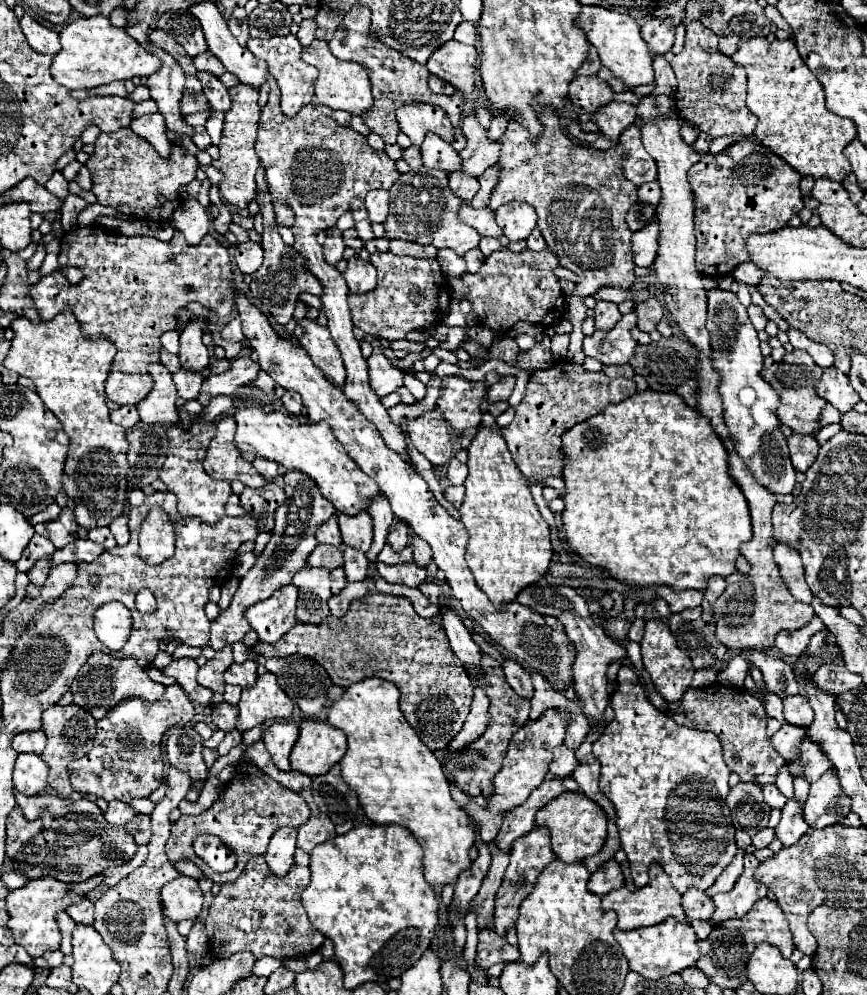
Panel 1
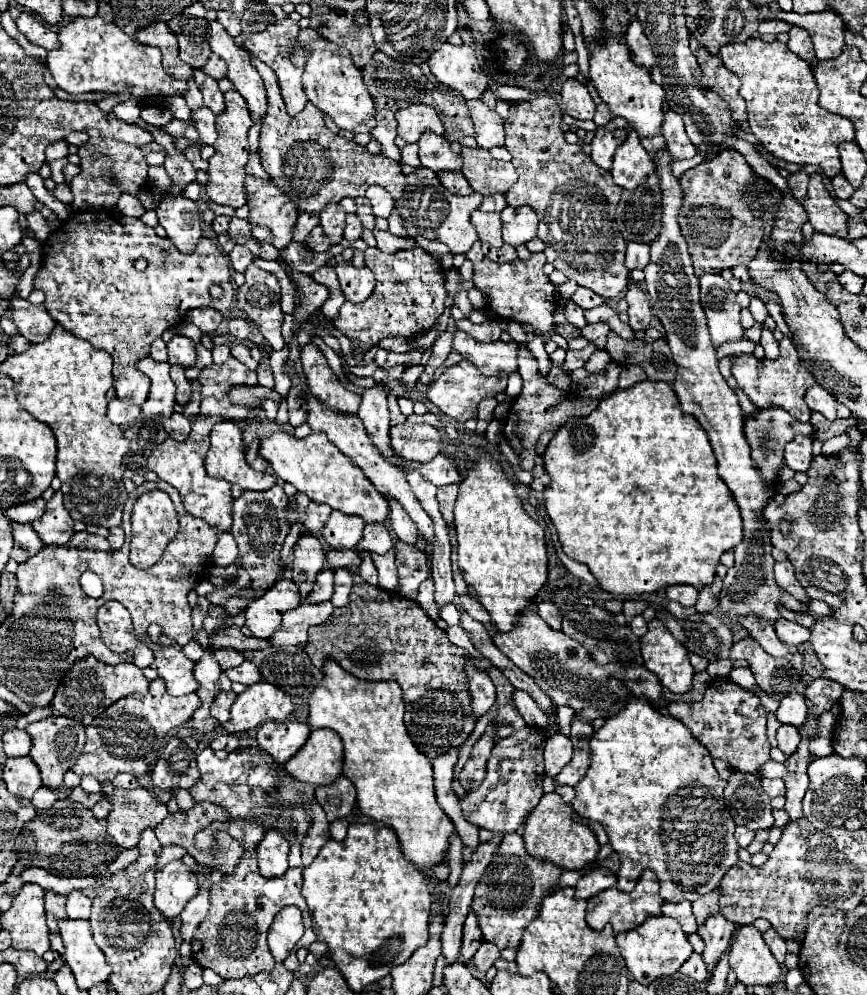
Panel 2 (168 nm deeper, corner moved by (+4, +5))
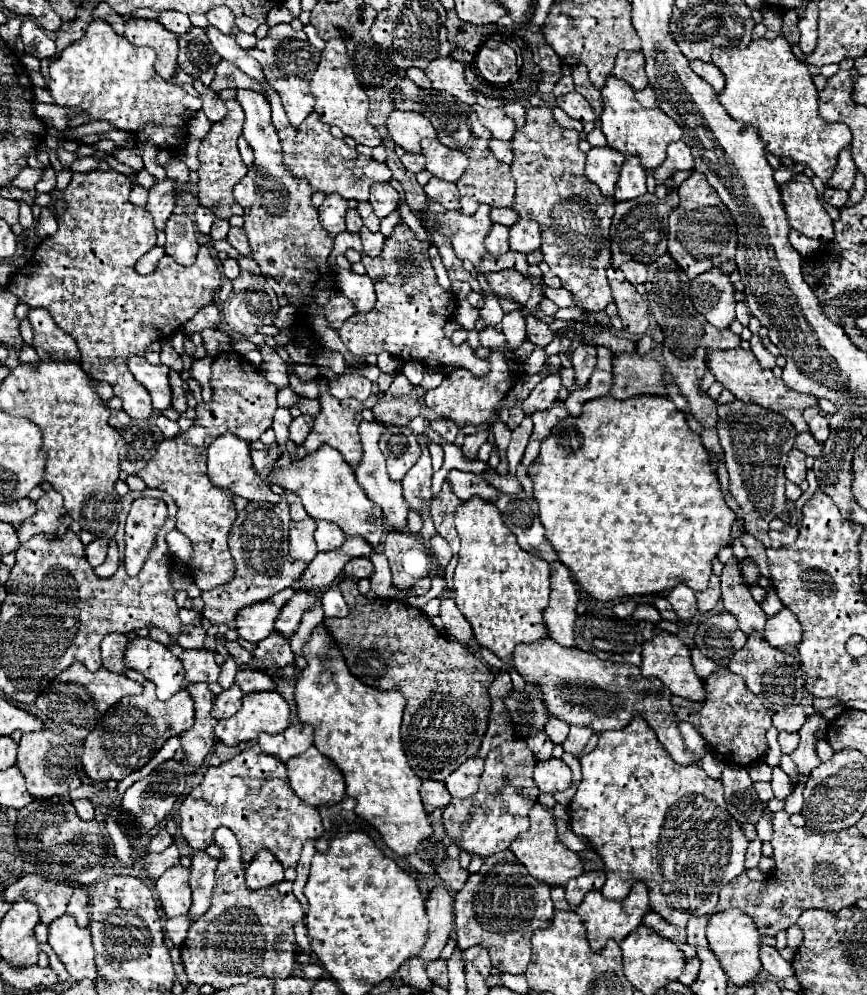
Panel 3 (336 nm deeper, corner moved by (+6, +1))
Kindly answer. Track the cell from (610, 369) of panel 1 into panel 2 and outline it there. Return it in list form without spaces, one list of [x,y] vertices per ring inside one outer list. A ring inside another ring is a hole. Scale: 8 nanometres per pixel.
[[[603,350],[603,352],[593,352],[591,356],[589,356],[589,360],[585,362],[585,370],[589,372],[589,374],[601,374],[601,372],[605,372],[605,368],[607,368],[607,364],[609,364],[609,354]]]

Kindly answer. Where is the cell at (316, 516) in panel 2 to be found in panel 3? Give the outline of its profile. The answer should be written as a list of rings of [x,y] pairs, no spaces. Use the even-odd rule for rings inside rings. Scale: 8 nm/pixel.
[[[287,492],[287,494],[285,494],[285,498],[287,498],[289,506],[291,506],[291,518],[293,518],[293,520],[305,520],[305,518],[309,518],[309,514],[305,512],[305,508],[303,508],[301,500],[299,500],[295,494]]]

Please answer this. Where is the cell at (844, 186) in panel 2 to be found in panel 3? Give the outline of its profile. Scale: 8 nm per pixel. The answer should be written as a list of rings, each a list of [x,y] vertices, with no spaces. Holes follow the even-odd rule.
[[[827,188],[825,194],[823,194],[823,198],[825,198],[831,206],[835,206],[835,208],[843,208],[845,202],[847,202],[847,192],[835,190],[835,188]]]

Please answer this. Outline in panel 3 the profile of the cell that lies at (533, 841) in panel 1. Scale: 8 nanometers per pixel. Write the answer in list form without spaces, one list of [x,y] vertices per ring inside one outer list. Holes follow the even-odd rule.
[[[511,850],[487,856],[481,870],[477,874],[471,874],[463,890],[459,890],[455,896],[457,944],[463,950],[471,946],[483,946],[489,952],[491,964],[495,968],[509,974],[523,974],[531,960],[531,944],[529,944],[531,932],[535,932],[537,928],[545,928],[545,924],[549,924],[549,920],[553,918],[553,902],[549,892],[551,886],[533,878]]]

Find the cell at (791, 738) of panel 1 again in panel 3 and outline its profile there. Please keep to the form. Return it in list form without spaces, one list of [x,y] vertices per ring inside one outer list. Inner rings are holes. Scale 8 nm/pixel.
[[[779,732],[779,744],[781,744],[783,754],[791,754],[799,744],[799,734],[797,732],[795,734],[793,732]]]

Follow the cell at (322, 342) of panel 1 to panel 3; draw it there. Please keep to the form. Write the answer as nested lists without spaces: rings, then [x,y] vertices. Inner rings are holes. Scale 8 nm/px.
[[[325,376],[317,378],[319,384],[319,404],[321,404],[321,412],[315,418],[315,424],[307,436],[305,450],[307,452],[315,452],[321,444],[329,444],[333,448],[337,448],[343,458],[355,468],[357,460],[361,460],[361,442],[357,440],[357,424],[363,420],[361,418],[361,410],[363,410],[363,402],[355,400],[355,398],[347,398],[347,400],[337,400],[331,392],[329,392],[329,384],[325,380]]]

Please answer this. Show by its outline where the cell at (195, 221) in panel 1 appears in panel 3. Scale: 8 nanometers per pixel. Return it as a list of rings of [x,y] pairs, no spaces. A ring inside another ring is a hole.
[[[173,214],[167,220],[165,226],[167,244],[165,254],[169,254],[177,264],[189,266],[195,262],[197,256],[197,236],[195,236],[195,224],[189,214]]]

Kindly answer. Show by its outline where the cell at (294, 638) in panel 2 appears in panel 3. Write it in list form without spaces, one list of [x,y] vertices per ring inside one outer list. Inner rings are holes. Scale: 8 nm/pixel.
[[[273,632],[273,636],[267,636],[261,640],[253,652],[255,660],[251,664],[239,664],[239,668],[265,668],[265,666],[285,666],[295,660],[295,654],[291,652],[289,640],[281,632]]]

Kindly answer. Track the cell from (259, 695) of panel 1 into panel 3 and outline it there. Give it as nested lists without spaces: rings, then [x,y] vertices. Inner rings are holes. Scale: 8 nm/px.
[[[253,692],[253,694],[245,694],[243,696],[243,706],[241,710],[225,720],[219,720],[215,726],[215,736],[229,744],[229,746],[237,746],[239,742],[249,742],[255,740],[261,732],[267,734],[279,734],[281,730],[285,730],[289,726],[289,704],[283,700],[281,694],[277,692]]]

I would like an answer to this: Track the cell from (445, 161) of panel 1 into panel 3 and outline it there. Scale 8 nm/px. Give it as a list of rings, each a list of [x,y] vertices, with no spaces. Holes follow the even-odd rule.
[[[423,140],[421,150],[423,150],[423,156],[427,158],[427,170],[435,178],[441,178],[447,182],[457,182],[471,162],[465,152],[451,150],[443,146],[439,140]]]

